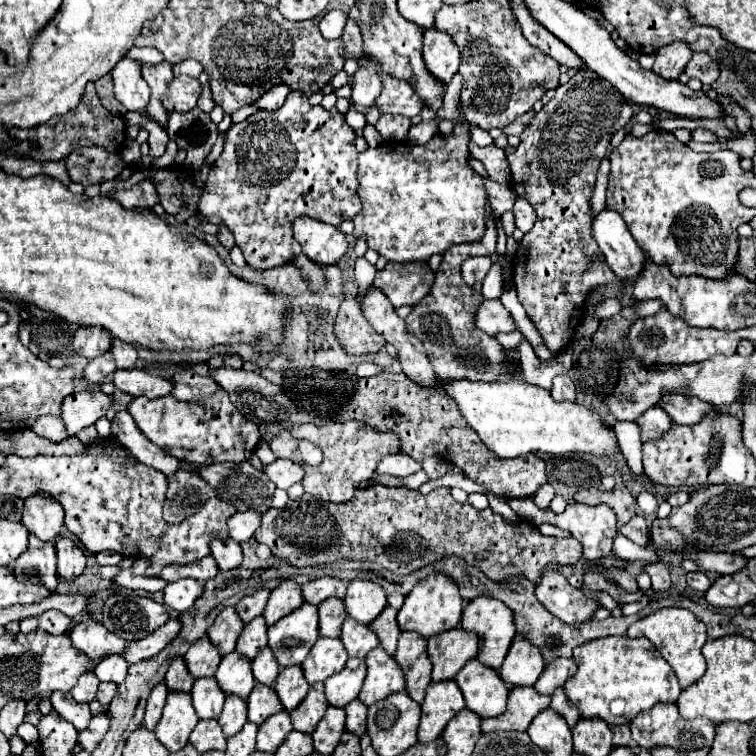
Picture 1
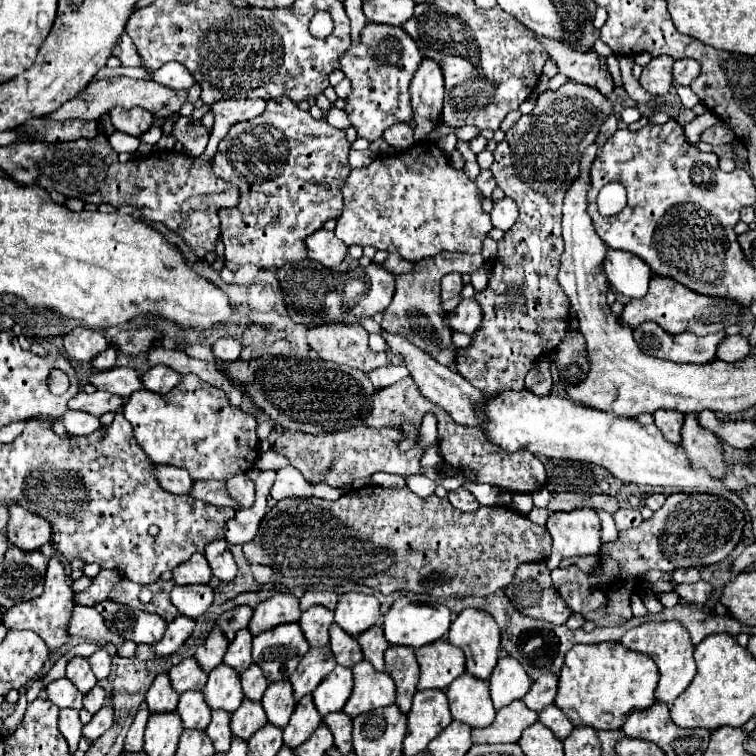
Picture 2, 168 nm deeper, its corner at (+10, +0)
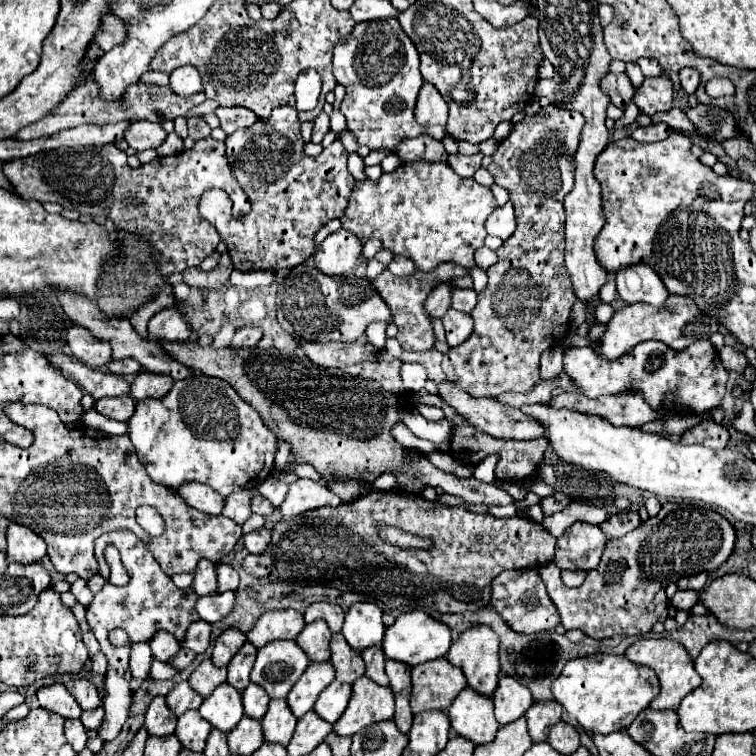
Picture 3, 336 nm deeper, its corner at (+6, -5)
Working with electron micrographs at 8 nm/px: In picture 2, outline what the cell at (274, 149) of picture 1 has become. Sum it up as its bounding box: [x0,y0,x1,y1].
[212,96,350,272]

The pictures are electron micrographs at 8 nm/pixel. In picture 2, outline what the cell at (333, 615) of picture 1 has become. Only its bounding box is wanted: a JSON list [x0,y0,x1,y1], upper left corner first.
[300,606,334,646]

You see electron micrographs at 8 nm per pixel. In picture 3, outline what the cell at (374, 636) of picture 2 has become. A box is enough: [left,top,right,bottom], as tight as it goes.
[362,647,388,685]

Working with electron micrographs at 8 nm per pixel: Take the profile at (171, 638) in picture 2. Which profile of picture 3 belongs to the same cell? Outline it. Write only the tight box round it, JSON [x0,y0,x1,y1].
[180,621,212,653]

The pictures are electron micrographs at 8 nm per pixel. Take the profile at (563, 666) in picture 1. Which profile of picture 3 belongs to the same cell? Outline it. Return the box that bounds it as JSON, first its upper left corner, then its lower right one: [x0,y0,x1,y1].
[526,701,562,743]

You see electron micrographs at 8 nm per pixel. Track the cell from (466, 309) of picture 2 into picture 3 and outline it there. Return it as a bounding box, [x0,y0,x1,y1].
[442,309,472,347]

